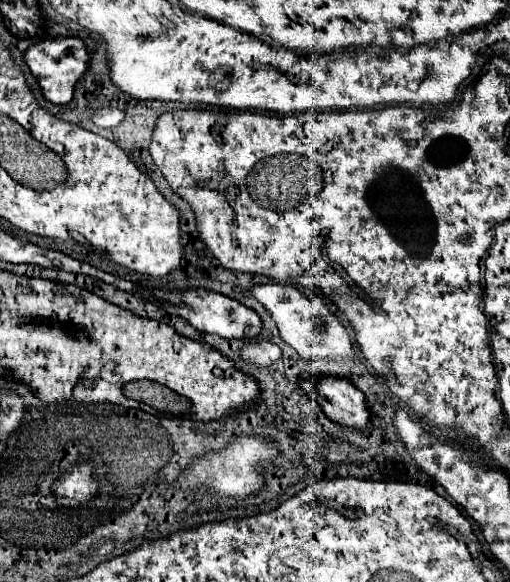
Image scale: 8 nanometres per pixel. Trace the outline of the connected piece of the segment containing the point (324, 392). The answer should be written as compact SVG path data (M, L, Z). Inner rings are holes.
M323 377L313 387L313 381L301 381L301 387L319 401L325 415L341 425L357 431L367 431L371 411L365 395L347 379Z

